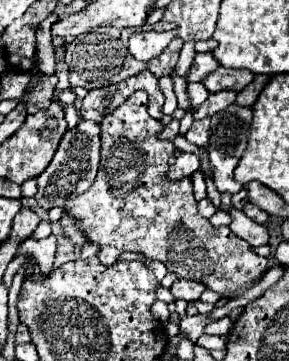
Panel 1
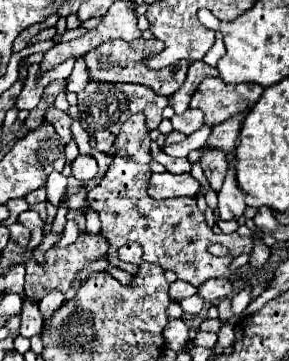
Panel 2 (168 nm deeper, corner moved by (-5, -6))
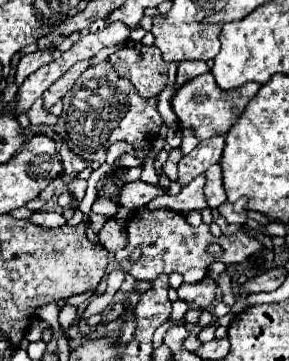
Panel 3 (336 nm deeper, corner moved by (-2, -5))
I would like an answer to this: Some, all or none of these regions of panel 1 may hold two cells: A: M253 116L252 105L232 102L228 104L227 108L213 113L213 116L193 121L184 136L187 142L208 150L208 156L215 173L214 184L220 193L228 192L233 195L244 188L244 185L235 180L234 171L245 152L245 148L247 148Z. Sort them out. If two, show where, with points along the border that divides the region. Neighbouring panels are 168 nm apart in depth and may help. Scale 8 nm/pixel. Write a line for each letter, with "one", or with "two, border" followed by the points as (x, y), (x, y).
A: two, border (210, 117), (208, 132), (207, 147)

